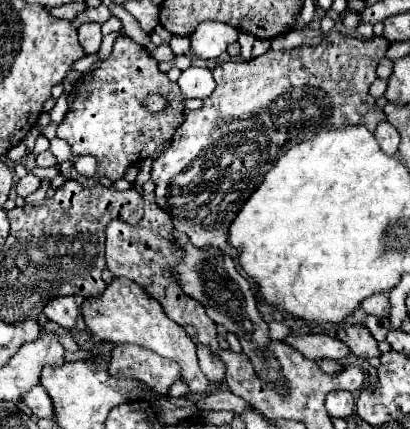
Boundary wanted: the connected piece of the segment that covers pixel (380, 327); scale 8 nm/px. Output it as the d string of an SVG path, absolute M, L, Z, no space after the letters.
M367 316L367 328L369 332L373 334L373 338L377 342L383 342L387 332L389 332L389 318L373 318L373 316Z

